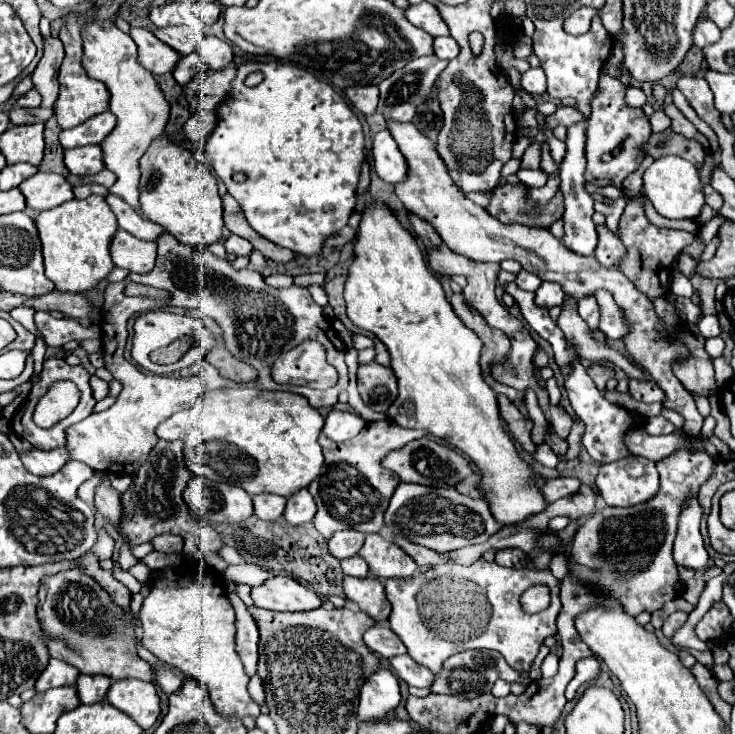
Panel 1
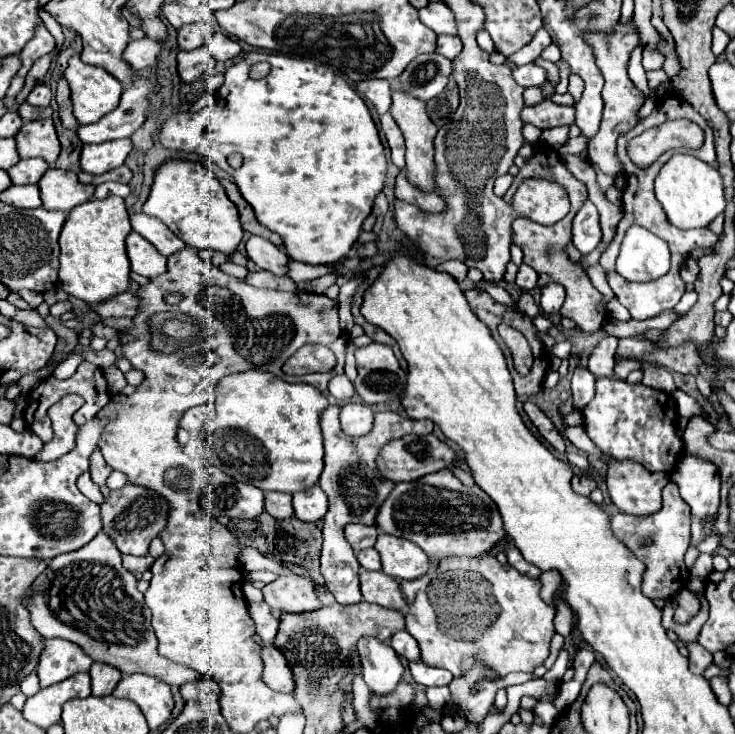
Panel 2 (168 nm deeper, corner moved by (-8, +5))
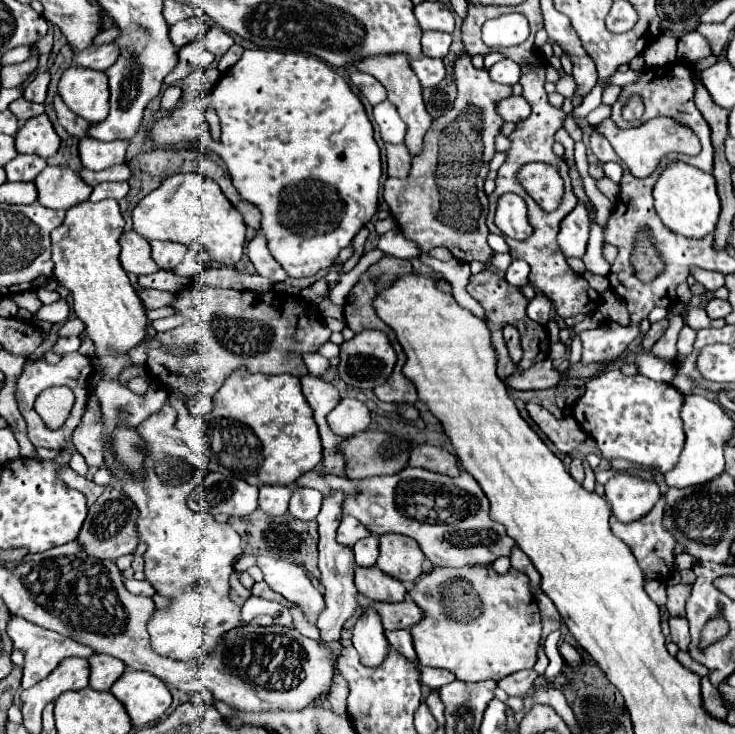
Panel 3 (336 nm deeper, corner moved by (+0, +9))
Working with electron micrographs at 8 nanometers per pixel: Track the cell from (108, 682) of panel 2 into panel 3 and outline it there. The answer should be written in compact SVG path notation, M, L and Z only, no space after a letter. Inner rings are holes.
M92 655L90 663L90 687L98 691L108 691L112 683L124 673L126 665L110 655Z

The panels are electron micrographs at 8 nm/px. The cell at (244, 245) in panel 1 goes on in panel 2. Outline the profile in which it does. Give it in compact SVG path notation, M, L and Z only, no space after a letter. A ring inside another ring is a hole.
M252 235L246 241L246 253L260 269L270 271L276 277L288 273L288 255L262 237Z

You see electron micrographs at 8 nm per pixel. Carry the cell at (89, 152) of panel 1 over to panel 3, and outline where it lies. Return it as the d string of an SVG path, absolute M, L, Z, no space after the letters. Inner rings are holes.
M84 137L80 141L80 161L86 169L90 171L102 171L110 165L118 165L124 163L124 155L126 155L126 147L128 141L98 141L98 139L90 139Z

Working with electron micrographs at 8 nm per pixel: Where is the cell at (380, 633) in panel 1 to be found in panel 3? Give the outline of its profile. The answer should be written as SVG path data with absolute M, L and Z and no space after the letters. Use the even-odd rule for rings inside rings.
M408 629L390 631L390 633L386 633L386 639L388 639L388 643L390 643L390 647L394 651L398 651L404 657L408 657L410 661L416 661L416 651L414 651L414 645L412 645L412 635L410 635Z

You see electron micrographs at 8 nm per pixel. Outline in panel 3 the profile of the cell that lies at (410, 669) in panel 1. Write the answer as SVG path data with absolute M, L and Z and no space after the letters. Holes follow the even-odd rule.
M418 665L418 669L420 669L420 681L422 681L422 685L428 685L430 689L440 689L446 683L452 683L456 679L454 673L450 673L448 669L426 667L426 665Z

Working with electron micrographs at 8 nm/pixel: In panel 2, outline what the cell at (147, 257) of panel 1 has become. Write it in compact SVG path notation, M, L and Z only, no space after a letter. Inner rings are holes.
M132 231L126 237L126 249L128 249L128 257L134 273L154 279L166 271L166 257L160 255L150 245L150 241L140 237L136 231Z

